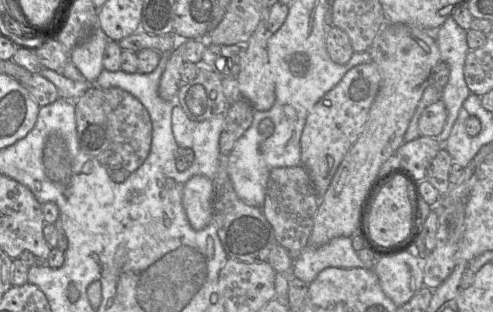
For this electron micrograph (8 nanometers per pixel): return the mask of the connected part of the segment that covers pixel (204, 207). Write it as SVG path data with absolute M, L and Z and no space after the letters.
M195 175L185 184L183 207L189 224L195 230L205 228L214 216L214 181L204 175Z

